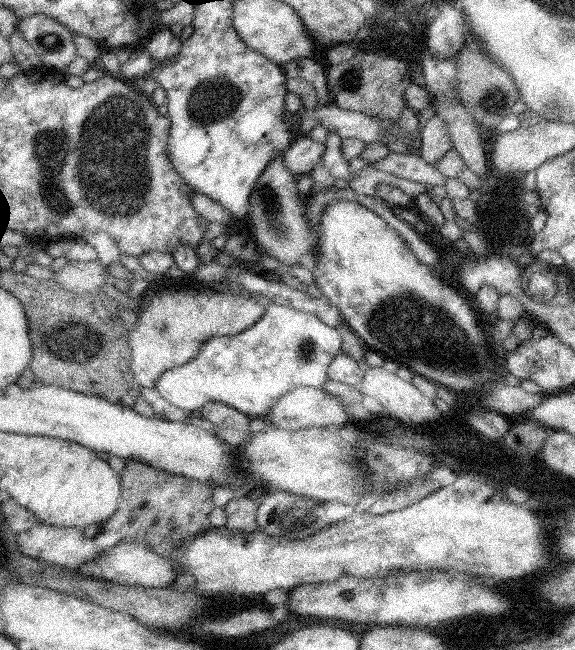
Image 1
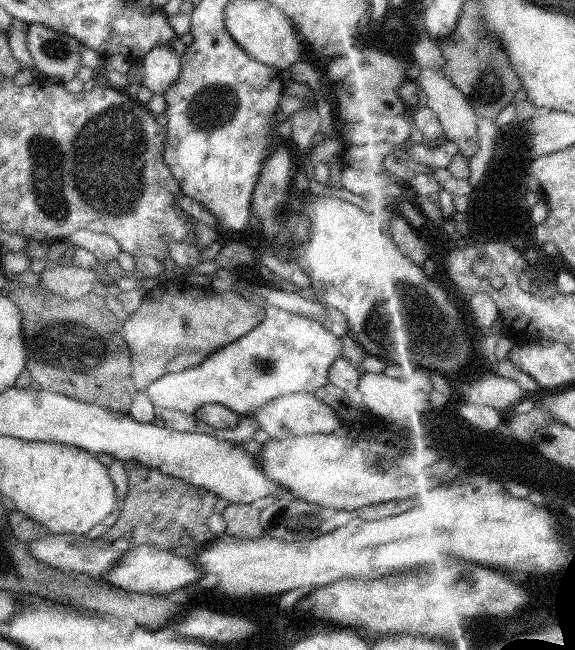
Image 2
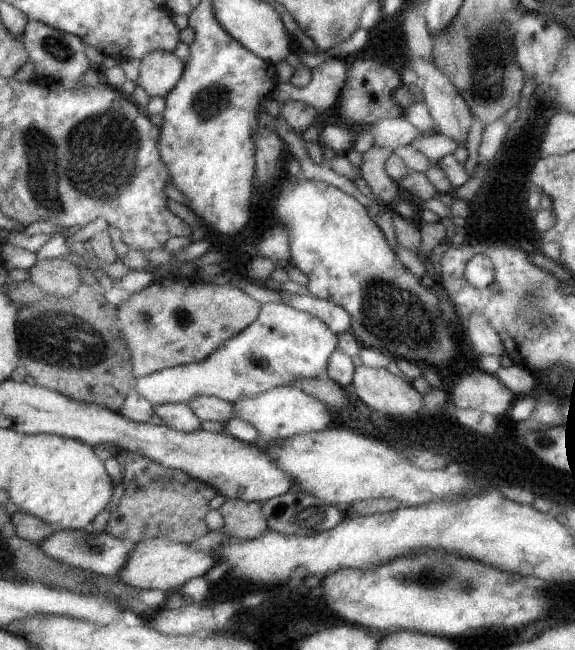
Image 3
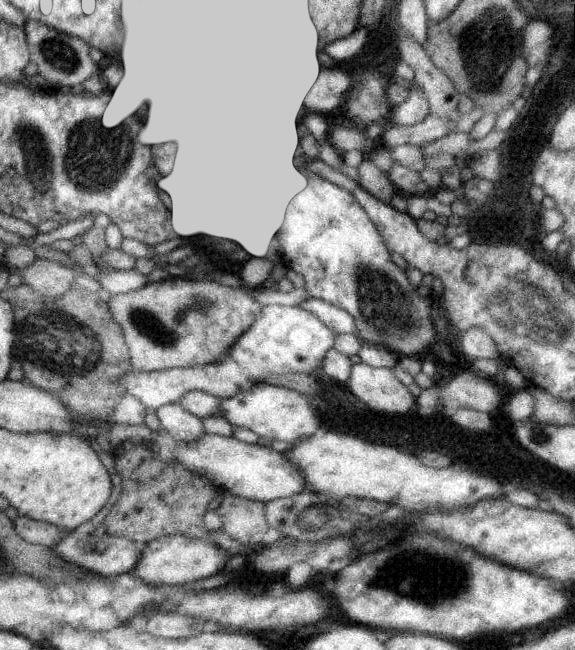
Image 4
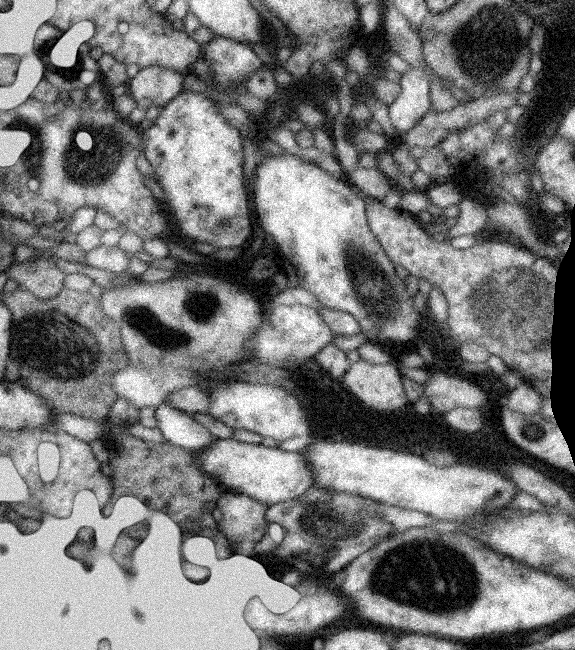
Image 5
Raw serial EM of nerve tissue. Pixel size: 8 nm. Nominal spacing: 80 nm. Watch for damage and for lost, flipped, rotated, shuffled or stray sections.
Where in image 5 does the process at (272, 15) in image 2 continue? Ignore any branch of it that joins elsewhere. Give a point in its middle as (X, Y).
(223, 6)

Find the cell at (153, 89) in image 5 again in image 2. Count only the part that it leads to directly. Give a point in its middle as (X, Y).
(162, 66)

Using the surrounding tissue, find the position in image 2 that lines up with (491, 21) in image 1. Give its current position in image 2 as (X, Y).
(490, 15)

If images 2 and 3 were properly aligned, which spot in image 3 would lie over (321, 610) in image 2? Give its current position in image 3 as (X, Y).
(320, 604)

